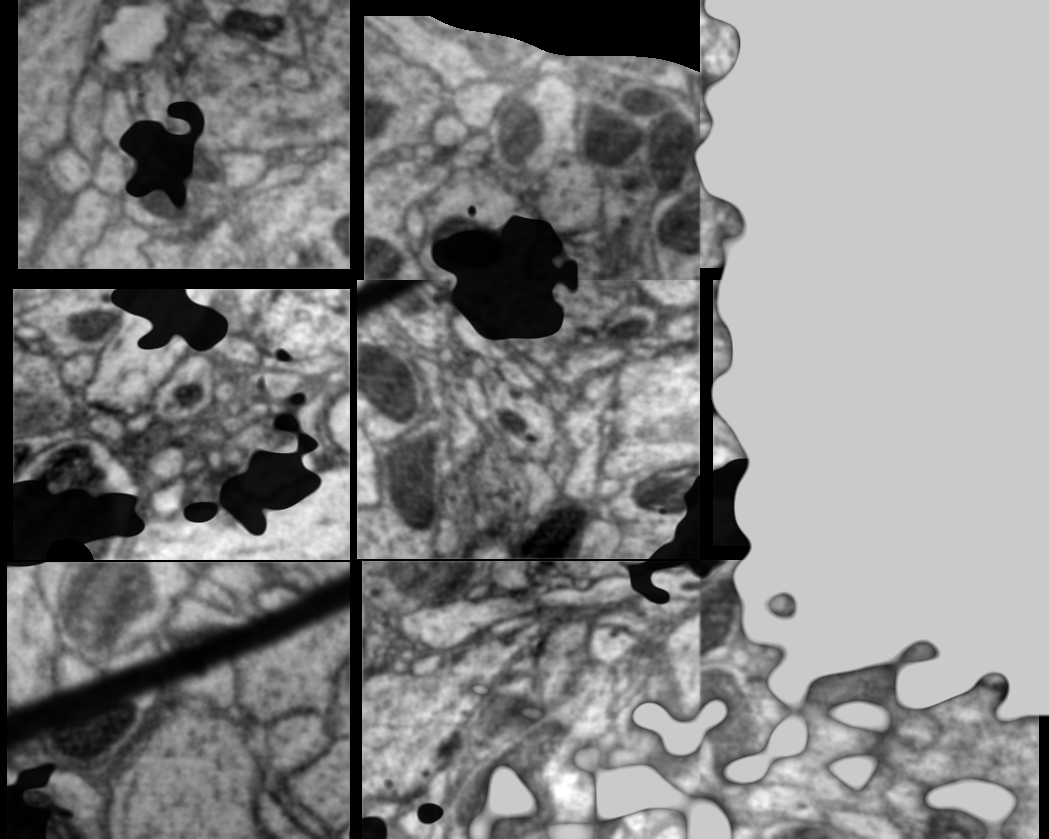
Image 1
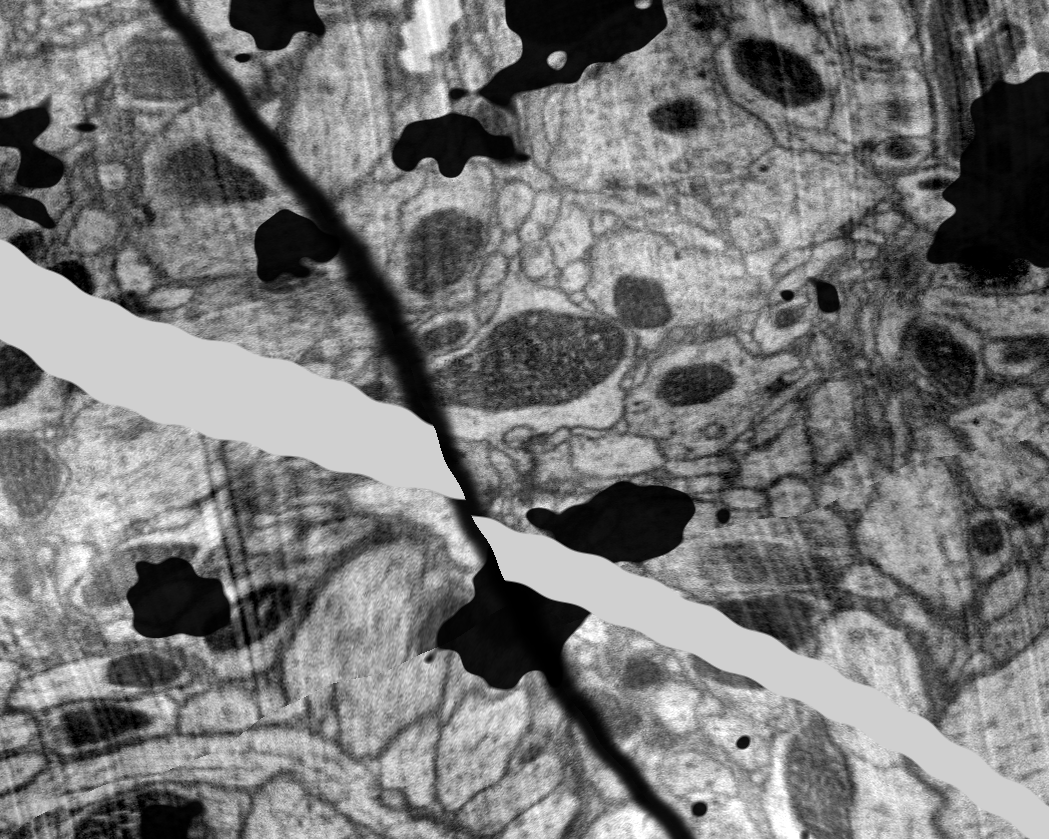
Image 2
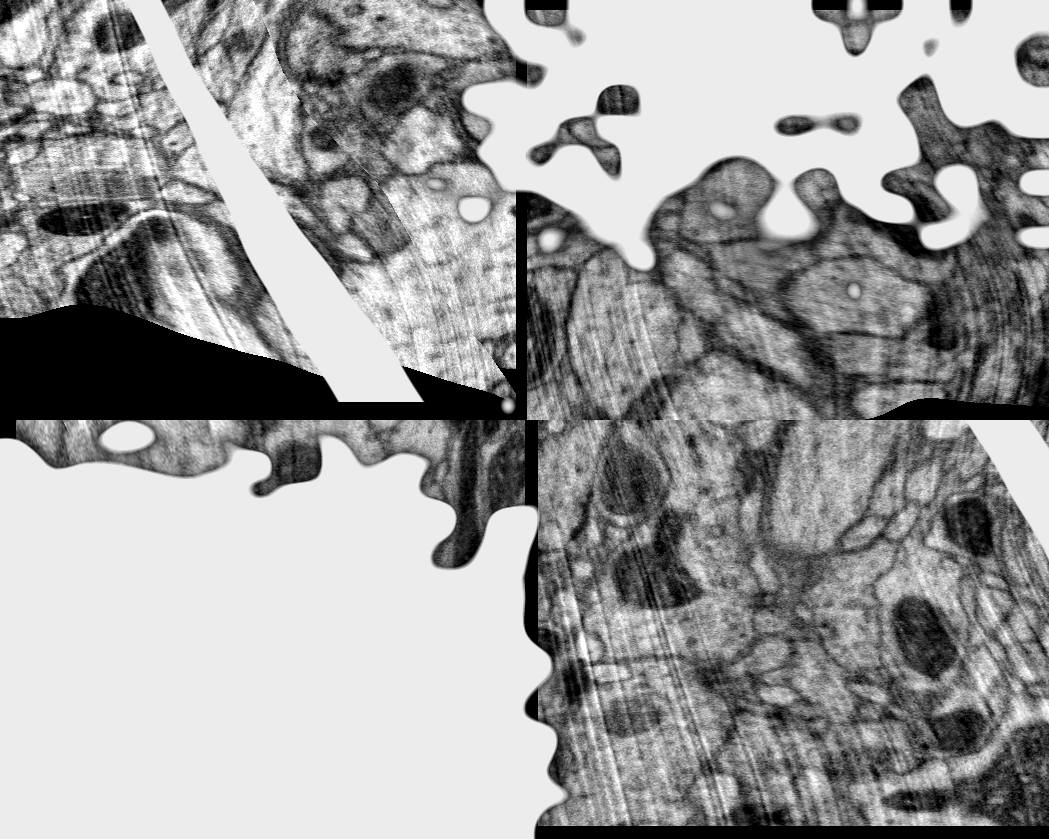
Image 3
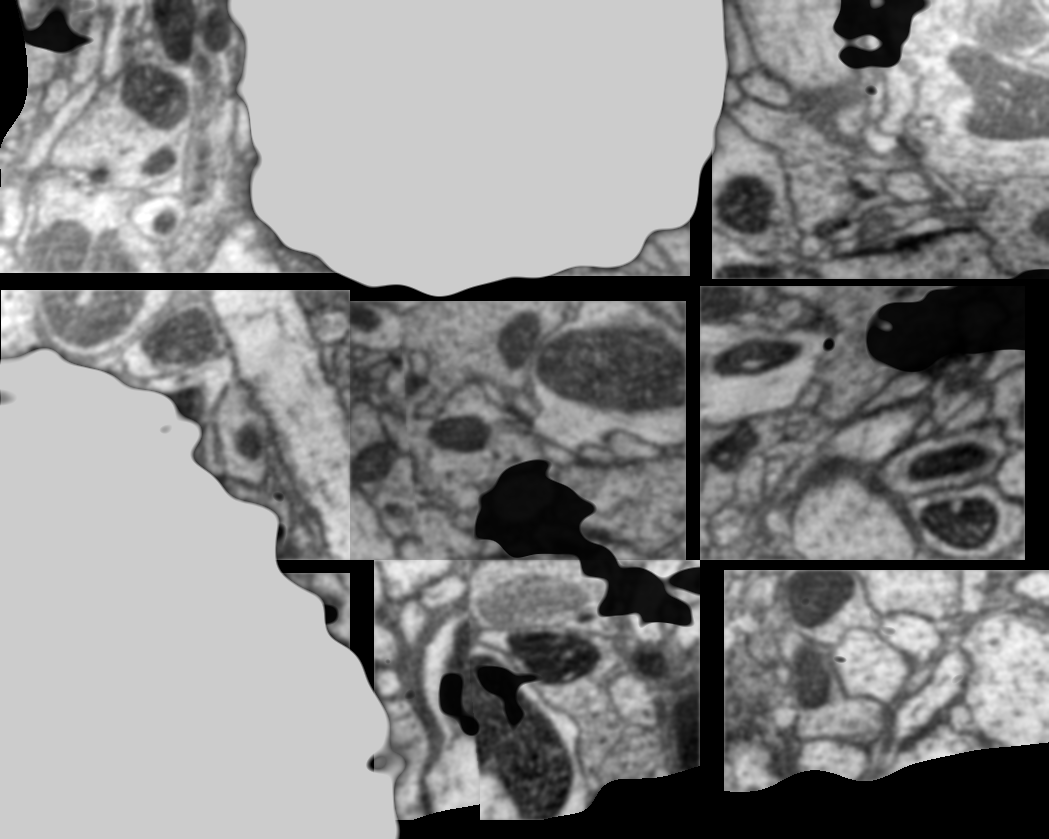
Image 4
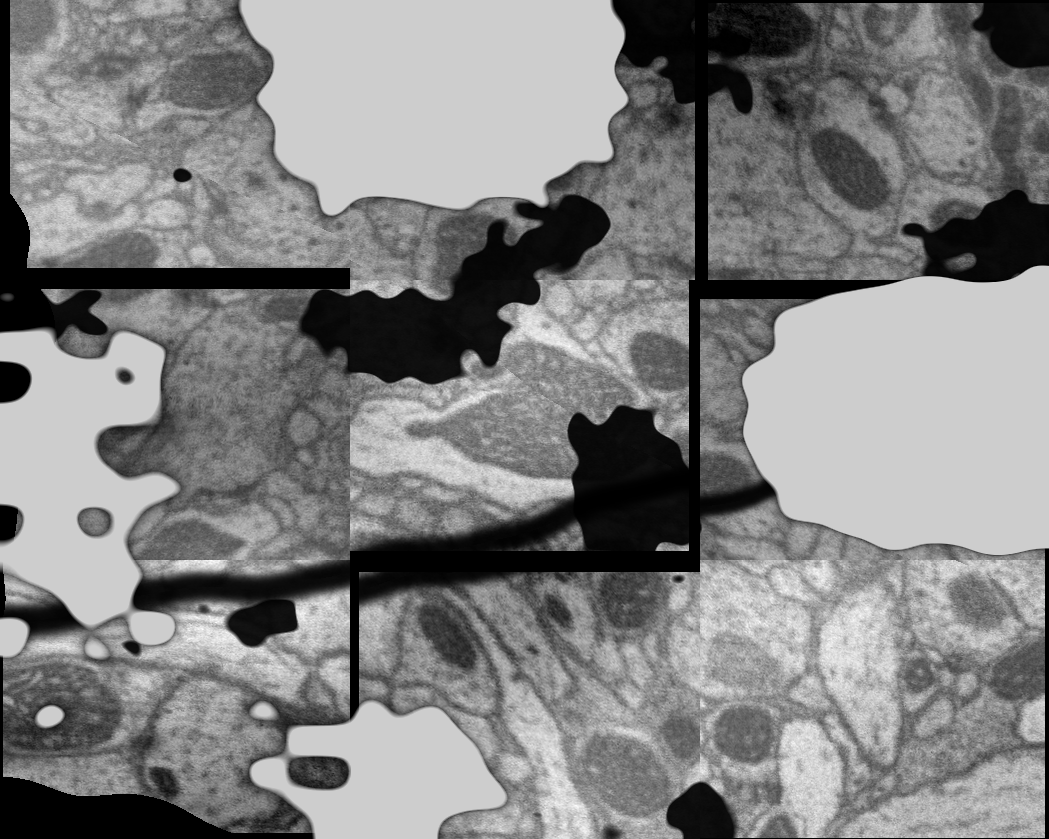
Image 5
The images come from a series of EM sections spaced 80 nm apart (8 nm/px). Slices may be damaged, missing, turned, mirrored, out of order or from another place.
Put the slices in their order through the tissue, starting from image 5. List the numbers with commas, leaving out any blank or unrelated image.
5, 2, 3, 4, 1

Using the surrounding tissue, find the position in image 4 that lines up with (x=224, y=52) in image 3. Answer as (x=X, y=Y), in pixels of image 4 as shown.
(x=388, y=468)

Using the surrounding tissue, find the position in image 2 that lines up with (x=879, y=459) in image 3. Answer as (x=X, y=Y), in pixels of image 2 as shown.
(x=390, y=79)

